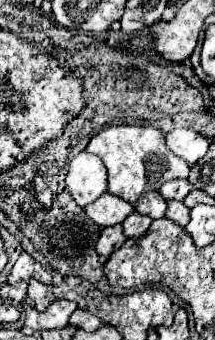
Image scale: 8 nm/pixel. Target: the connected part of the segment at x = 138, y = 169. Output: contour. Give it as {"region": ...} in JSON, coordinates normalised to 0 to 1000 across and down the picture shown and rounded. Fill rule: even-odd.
{"region":[[[516,368],[423,403],[405,444],[470,462],[507,503],[498,562],[553,574],[591,597],[637,597],[637,585],[702,556],[740,556],[795,526],[860,526],[879,515],[879,485],[814,462],[767,426],[767,397],[712,368]]]}

